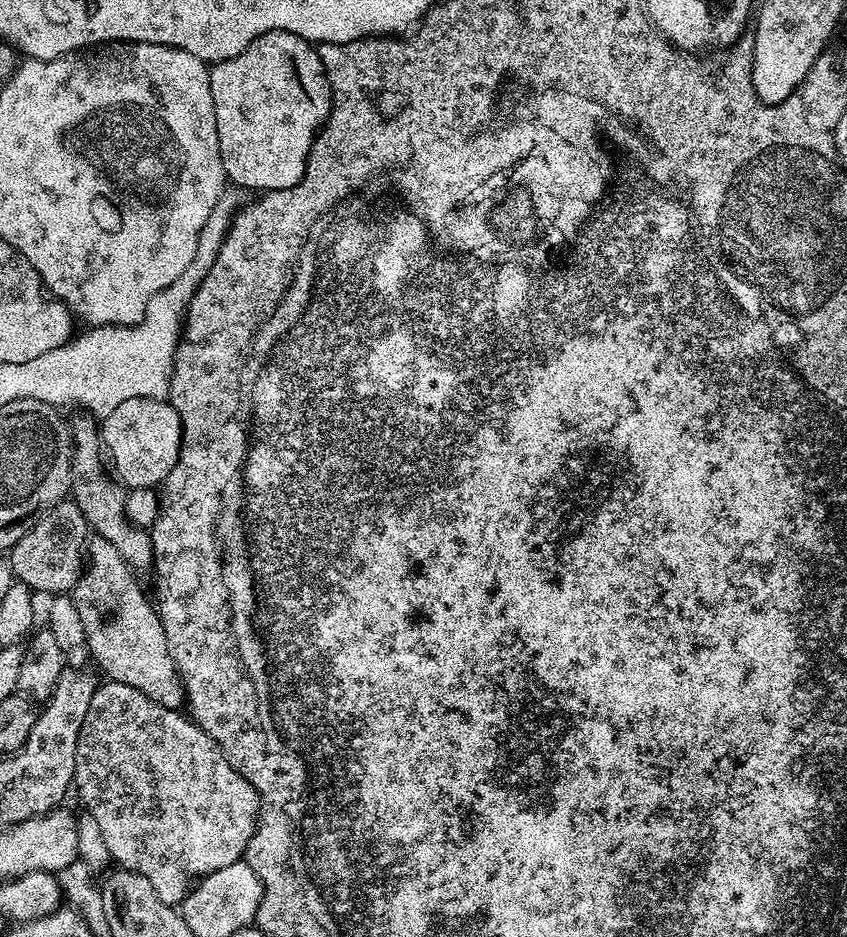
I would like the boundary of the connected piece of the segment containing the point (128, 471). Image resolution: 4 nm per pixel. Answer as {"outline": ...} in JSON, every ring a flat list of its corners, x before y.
{"outline":[[130,398,103,417,99,429,102,452,110,465,111,475,125,489,155,489,163,485,170,470,174,470,178,462,182,426,180,416,167,399]]}

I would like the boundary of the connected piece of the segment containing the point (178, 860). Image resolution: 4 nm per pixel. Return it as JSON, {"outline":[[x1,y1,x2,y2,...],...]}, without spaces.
{"outline":[[101,683,94,698,90,698,90,710,86,710,86,722,82,722,82,730,78,734,74,792,80,795,83,807,92,815,94,822,98,822,98,830,102,830,106,850,110,850,113,861,134,874,142,874,142,878,147,878,150,886,154,886,158,898,173,906,179,905,188,895,188,880,195,881,208,876,214,870,222,870,222,866,230,866,243,860,246,846,256,829,256,821,260,819,260,795,254,790,254,786,250,786,250,782,246,782,246,778,242,778,242,774,238,774,238,770,234,770,234,766,230,766,230,762,226,762,218,742,214,742,214,738,210,738,210,734,206,734,206,730,199,728,187,715,146,698,146,694,134,690,134,686,129,684]]}

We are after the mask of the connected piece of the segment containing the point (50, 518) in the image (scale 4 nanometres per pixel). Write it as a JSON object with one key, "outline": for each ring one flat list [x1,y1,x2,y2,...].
{"outline":[[59,500,46,514,39,516,32,528,7,553,6,559,17,581,30,588,33,593,68,594,78,582,82,565,86,560,86,541,90,529,86,518,78,510,75,500]]}

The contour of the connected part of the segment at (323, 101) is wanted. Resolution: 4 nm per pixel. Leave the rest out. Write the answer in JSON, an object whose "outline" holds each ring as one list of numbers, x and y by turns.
{"outline":[[274,30,254,38,254,42,250,42,246,50,242,50,242,54,229,60,217,60,211,65,210,94,214,98,214,122,218,122,218,150,222,154,224,175,233,185,247,190,260,188,256,190,265,193,286,190,304,177,312,143,315,142,320,129,324,127,324,121,328,119,328,114,332,109,332,91,328,85,328,75,324,72,319,51,314,47,313,41,303,40,298,34,290,34,286,30]]}

